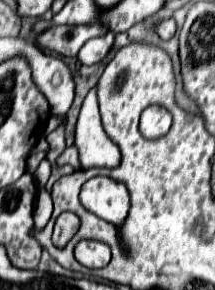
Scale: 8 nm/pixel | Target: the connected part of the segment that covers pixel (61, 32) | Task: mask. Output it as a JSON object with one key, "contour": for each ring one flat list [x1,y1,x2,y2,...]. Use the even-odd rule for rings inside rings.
{"contour":[[51,25,45,29,35,45,39,49,49,49,59,53,61,57,75,57,79,49,93,37,107,33,103,27,69,27,69,25]]}

